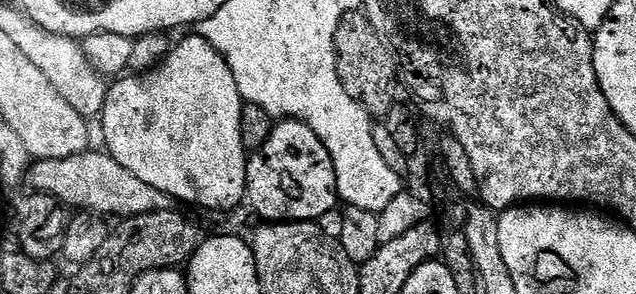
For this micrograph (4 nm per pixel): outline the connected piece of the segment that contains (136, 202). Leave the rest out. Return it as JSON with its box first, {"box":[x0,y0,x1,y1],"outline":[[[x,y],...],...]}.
{"box":[27,148,175,220],"outline":[[[90,148],[84,154],[67,156],[66,158],[43,158],[34,161],[28,172],[27,182],[29,186],[33,185],[34,191],[55,196],[74,211],[92,212],[98,216],[118,214],[117,218],[121,220],[156,210],[171,210],[175,206],[174,199],[168,198],[166,194],[155,188],[151,188],[151,184],[139,180],[139,176],[135,176],[135,172],[127,172],[127,168],[123,168],[123,164],[119,164],[119,160],[115,160],[112,154],[108,152],[100,154],[96,148]]]}

